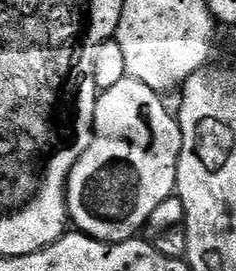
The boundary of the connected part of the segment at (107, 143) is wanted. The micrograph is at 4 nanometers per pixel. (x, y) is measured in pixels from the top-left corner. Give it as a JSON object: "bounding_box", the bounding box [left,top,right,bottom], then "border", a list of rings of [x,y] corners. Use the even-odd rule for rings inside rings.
{"bounding_box":[68,76,182,242],"border":[[[125,76],[122,82],[103,89],[96,102],[96,133],[92,144],[78,158],[68,179],[68,215],[71,223],[85,236],[115,242],[130,240],[139,228],[147,225],[150,214],[176,192],[178,158],[182,150],[180,121],[164,105],[165,97],[146,86],[145,82]]]}

